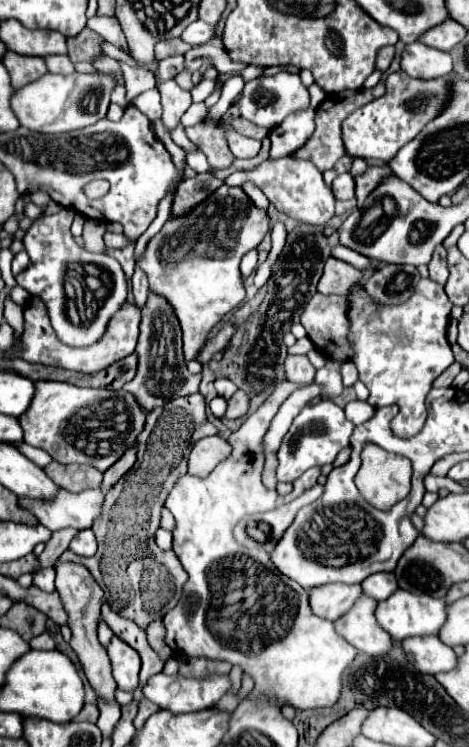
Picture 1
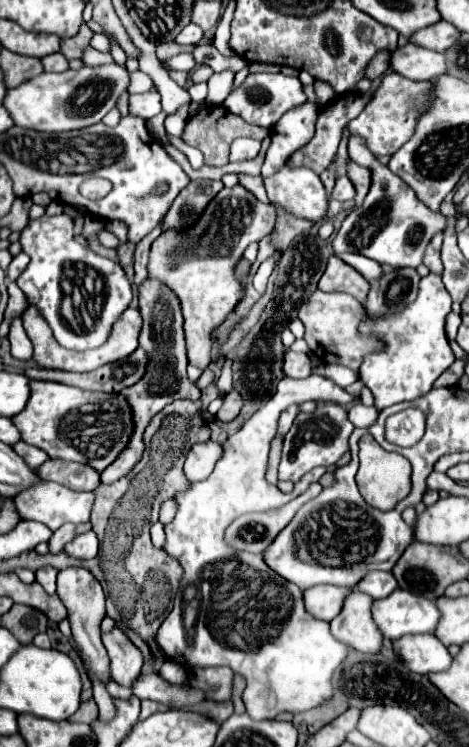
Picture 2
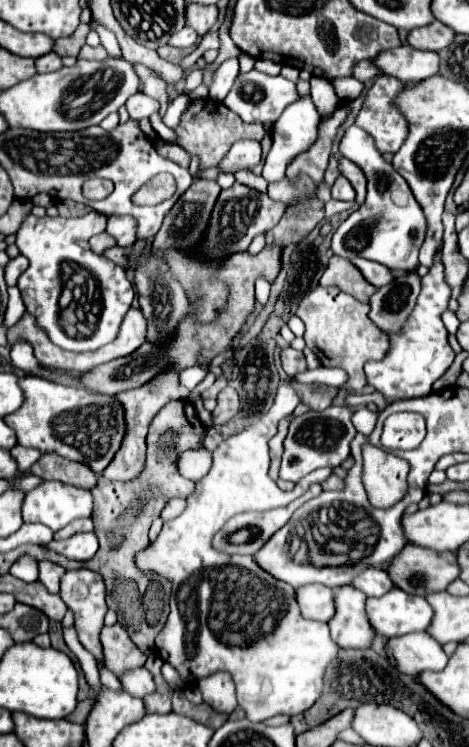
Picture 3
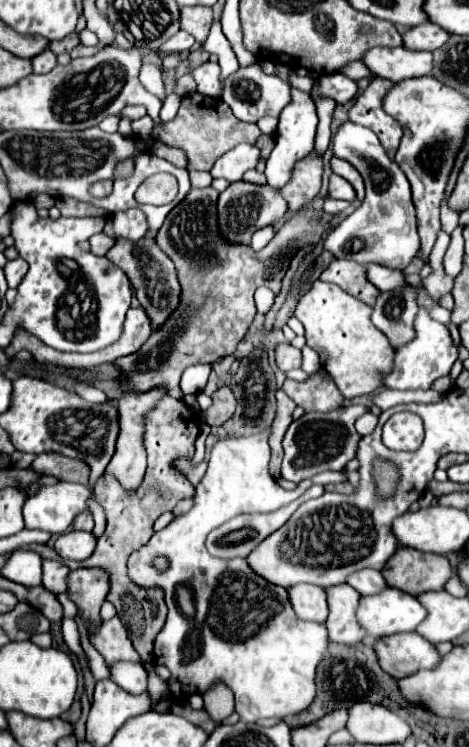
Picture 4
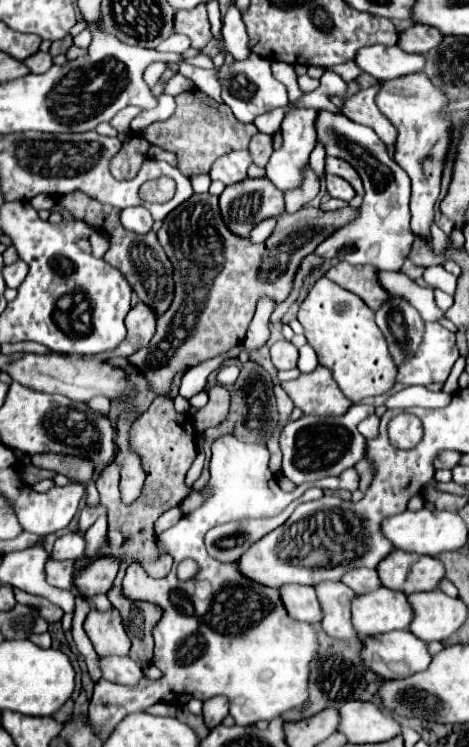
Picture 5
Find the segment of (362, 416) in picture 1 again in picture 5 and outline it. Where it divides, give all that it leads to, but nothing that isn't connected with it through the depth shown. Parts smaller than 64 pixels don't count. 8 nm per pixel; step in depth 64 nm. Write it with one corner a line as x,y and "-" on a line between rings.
372,414
370,418
366,418
366,420
358,426
358,430
360,430
360,434
366,436
368,440
374,440
374,438
378,438
378,426
380,426
380,418
378,418
376,414

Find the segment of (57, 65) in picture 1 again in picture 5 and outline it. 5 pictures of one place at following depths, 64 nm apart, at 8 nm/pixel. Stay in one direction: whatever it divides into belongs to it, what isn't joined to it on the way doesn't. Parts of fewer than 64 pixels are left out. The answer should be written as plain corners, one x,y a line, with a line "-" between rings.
36,52
30,58
26,58
24,64
30,68
30,72
42,74
42,72
46,72
52,66
52,56
48,52

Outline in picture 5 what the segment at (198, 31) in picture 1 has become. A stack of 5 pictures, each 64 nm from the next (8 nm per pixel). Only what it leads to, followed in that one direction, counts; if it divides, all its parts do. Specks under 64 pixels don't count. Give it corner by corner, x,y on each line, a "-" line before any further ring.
172,34
168,40
164,40
156,50
158,52
176,52
176,54
184,54
190,48
190,40
182,34

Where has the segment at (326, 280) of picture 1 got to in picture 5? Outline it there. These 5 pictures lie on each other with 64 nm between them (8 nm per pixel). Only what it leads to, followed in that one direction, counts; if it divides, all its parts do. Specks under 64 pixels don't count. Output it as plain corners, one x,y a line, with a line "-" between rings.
340,262
326,274
338,286
358,294
374,312
390,298
390,294
378,282
378,270
374,266
354,266

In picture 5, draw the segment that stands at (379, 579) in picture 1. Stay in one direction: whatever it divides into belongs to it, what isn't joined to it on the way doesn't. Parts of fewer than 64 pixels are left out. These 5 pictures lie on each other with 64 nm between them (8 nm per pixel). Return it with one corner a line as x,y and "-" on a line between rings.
354,568
354,570
348,570
340,580
348,588
352,588
356,594
366,594
366,592
372,592
372,590
380,588
378,572
376,570
370,570
370,568

